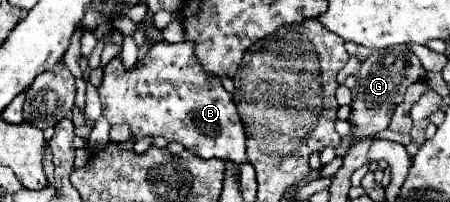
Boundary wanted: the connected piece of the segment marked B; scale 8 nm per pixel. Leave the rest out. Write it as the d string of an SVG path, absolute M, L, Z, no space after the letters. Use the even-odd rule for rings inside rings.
M157 41L149 53L143 57L141 63L135 63L133 69L125 69L121 55L111 59L105 67L103 83L97 87L101 107L103 107L103 117L111 125L123 125L127 123L131 129L131 139L139 137L163 137L167 141L177 141L185 149L193 151L195 155L203 159L223 159L223 161L235 161L243 163L245 161L245 131L243 123L239 119L239 113L235 109L233 97L225 87L221 85L221 79L217 77L207 77L203 65L199 65L195 57L195 45L191 41L181 41L181 43L169 43L169 41Z

